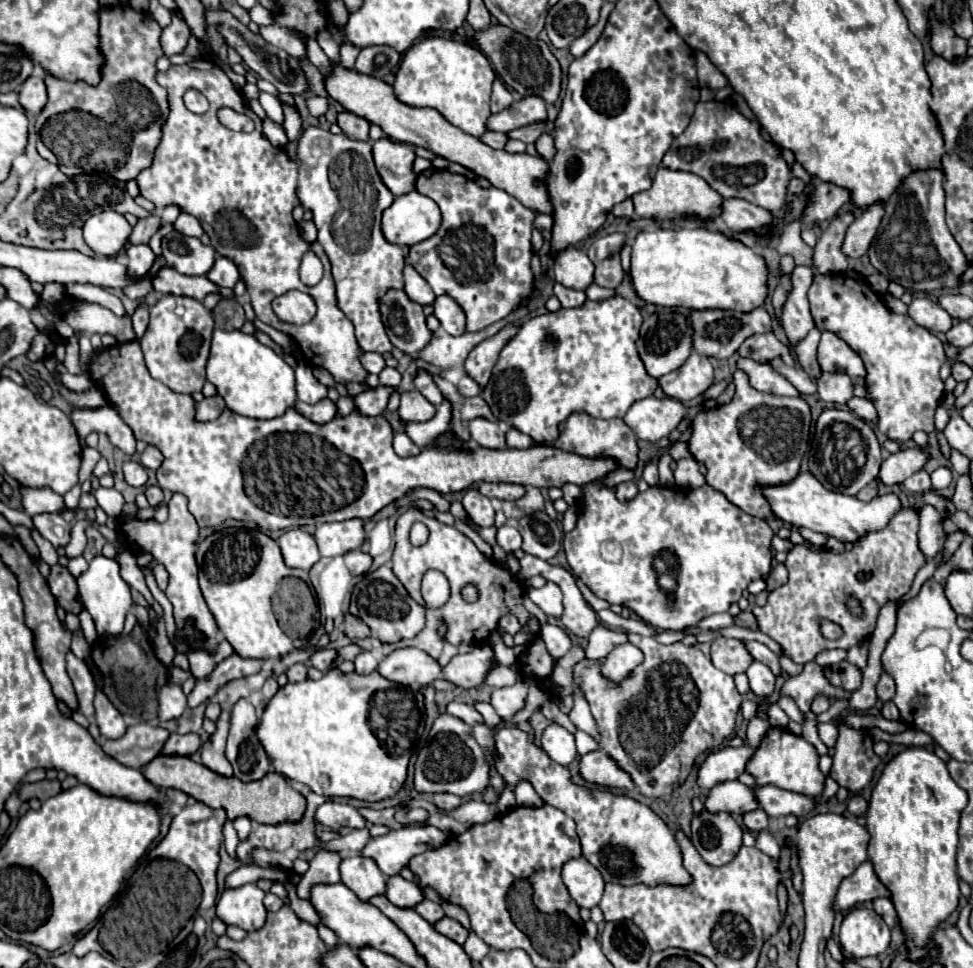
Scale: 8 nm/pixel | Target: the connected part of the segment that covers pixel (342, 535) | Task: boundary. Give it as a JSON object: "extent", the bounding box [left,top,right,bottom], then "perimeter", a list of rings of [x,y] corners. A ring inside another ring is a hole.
{"extent":[314,518,366,556],"perimeter":[[[360,518],[344,520],[344,522],[328,522],[320,524],[314,534],[318,542],[318,550],[322,556],[340,556],[350,550],[356,550],[366,540],[366,532]]]}

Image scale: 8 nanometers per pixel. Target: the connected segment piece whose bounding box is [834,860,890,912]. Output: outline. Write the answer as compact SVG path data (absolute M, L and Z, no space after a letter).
M866 860L864 864L858 866L858 870L852 876L844 878L842 884L838 886L838 892L834 898L834 910L844 912L844 910L850 910L854 904L874 900L880 896L890 896L890 892L874 874L872 864Z

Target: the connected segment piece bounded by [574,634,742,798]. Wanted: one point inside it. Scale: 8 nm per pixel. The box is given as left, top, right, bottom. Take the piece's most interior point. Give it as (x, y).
(676, 705)

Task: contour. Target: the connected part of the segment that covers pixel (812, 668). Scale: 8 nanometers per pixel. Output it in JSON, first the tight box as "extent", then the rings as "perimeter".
{"extent":[782,662,850,710],"perimeter":[[[808,662],[804,666],[802,674],[788,676],[782,686],[782,694],[794,698],[798,708],[802,708],[802,710],[810,710],[810,704],[812,704],[814,696],[818,696],[818,694],[822,694],[826,698],[848,698],[850,696],[850,692],[832,686],[816,662]]]}

